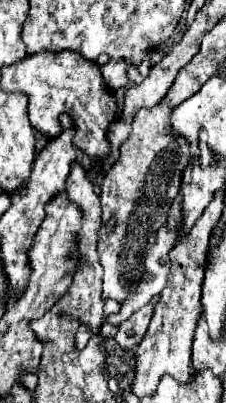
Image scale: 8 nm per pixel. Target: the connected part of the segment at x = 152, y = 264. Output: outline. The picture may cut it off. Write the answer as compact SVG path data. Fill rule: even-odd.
M166 225L158 229L156 245L152 245L146 251L146 255L144 255L144 267L146 267L146 271L144 271L140 283L136 285L134 293L128 295L128 299L122 303L120 313L108 317L108 323L120 325L134 311L142 309L154 295L158 295L166 287L166 275L170 273L170 257L168 257L168 251L174 247L174 243L178 241L178 237L180 235L174 233L174 231L168 231Z

